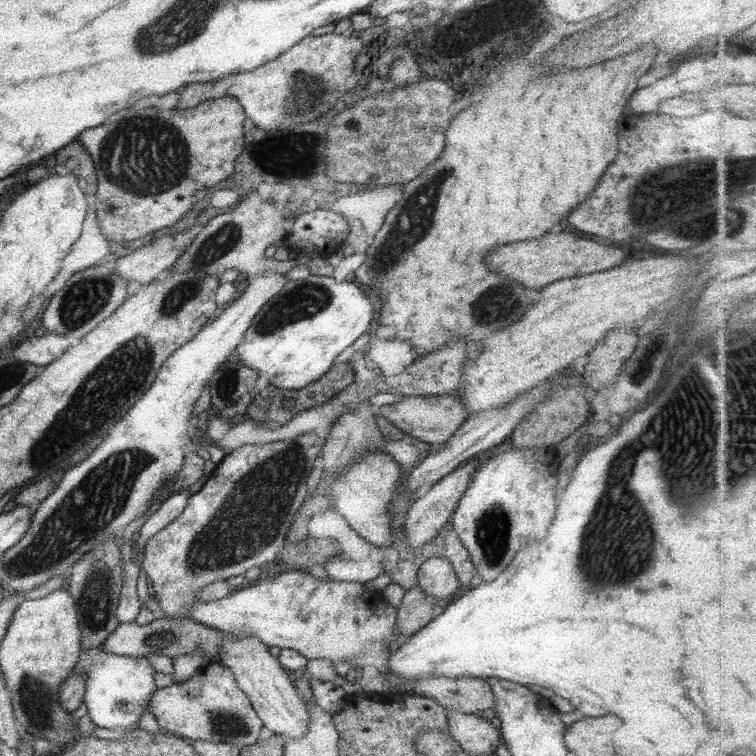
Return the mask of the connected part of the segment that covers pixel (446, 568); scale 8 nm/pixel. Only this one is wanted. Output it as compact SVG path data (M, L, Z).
M443 556L426 559L417 577L418 587L435 603L447 603L460 587L452 564Z

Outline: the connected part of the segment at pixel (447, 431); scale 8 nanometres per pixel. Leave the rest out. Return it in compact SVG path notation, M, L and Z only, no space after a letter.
M455 394L404 396L402 400L382 407L379 413L402 432L413 436L419 445L445 443L469 416L468 410L464 408L459 396Z

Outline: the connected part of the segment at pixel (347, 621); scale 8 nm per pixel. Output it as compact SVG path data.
M280 570L280 576L260 581L256 586L238 588L227 598L208 603L197 602L190 611L190 619L204 627L230 634L254 634L266 646L296 650L310 658L328 658L330 662L348 662L352 667L363 669L374 666L378 672L388 672L388 654L396 650L398 609L389 606L376 592L376 609L368 604L368 592L361 583L324 582L303 571Z

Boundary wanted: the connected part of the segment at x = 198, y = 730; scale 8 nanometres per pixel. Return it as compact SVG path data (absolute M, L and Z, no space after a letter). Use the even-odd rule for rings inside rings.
M218 662L207 663L186 682L158 689L153 693L149 706L161 730L167 735L228 743L239 749L256 743L263 726L249 699L240 690L232 670Z

